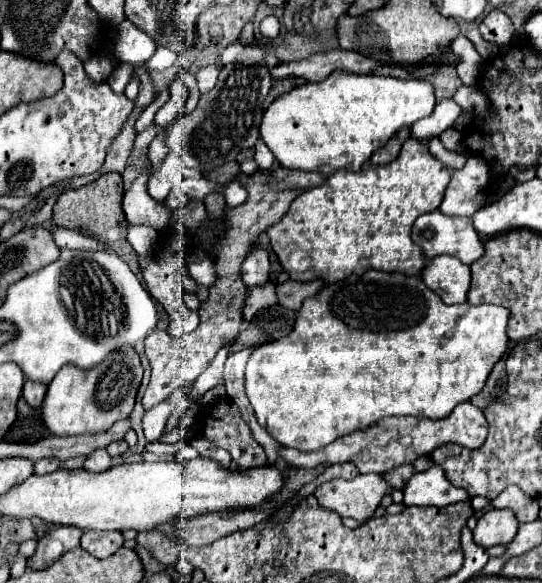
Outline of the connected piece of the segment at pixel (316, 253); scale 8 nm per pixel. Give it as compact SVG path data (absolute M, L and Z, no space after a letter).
M410 137L402 145L402 151L394 159L394 163L388 163L384 167L364 167L358 173L336 171L322 187L300 193L284 219L272 225L266 233L280 265L294 281L308 283L322 279L324 285L332 285L346 279L348 275L364 275L370 269L420 275L426 265L426 255L422 255L422 249L410 237L412 225L420 215L436 211L440 207L448 183L450 171L430 155L428 143L420 143Z

